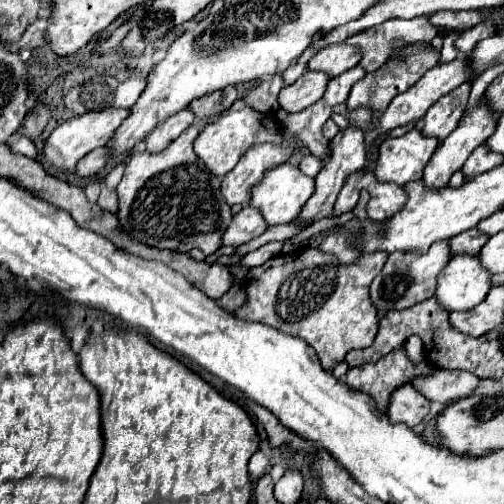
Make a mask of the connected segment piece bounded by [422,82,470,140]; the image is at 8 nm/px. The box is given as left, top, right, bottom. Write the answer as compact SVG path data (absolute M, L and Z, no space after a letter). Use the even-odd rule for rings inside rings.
M464 82L456 90L452 90L450 94L446 94L438 102L434 102L424 116L422 134L444 140L458 126L466 106L468 106L468 96L470 96L470 82Z

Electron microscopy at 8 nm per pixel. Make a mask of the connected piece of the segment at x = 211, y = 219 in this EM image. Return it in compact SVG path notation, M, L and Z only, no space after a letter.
M218 116L196 120L190 128L184 130L184 134L180 134L170 146L166 146L166 150L154 152L154 154L150 154L150 152L134 154L132 160L126 164L122 182L118 184L116 192L118 192L118 206L120 206L118 220L120 220L122 230L126 230L126 234L130 234L130 238L134 238L146 246L168 248L168 250L176 250L176 252L188 252L192 248L200 248L206 256L210 256L216 250L220 250L222 234L226 232L226 226L230 224L232 212L230 212L230 206L226 204L226 200L222 198L220 178L214 176L192 150L196 136L208 124L212 124L216 118Z

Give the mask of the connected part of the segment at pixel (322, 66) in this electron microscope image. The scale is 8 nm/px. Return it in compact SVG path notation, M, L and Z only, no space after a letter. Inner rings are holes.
M338 44L338 46L326 46L324 50L316 52L316 56L310 60L310 70L322 70L326 74L338 76L350 68L354 68L358 64L358 58L362 54L358 54L358 50L354 50L354 46L346 46L346 44Z

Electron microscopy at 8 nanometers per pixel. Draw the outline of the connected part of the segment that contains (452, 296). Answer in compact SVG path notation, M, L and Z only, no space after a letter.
M458 254L440 274L436 298L452 312L472 310L486 298L488 290L492 288L490 278L492 276L484 266L480 270L478 256Z

